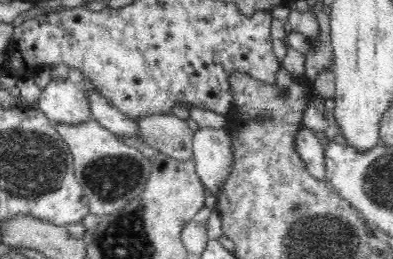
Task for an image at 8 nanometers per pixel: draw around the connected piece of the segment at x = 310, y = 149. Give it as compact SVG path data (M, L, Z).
M299 128L294 135L294 150L300 154L310 175L316 179L326 178L324 142L314 132Z

